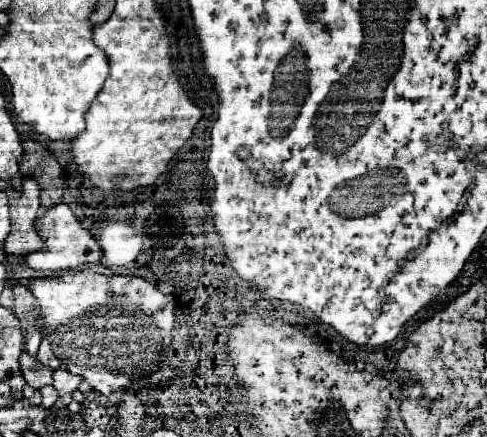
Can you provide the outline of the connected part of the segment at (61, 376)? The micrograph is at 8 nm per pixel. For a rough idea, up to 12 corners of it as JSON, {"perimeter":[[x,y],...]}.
{"perimeter":[[54,371],[54,389],[67,406],[82,377]]}

